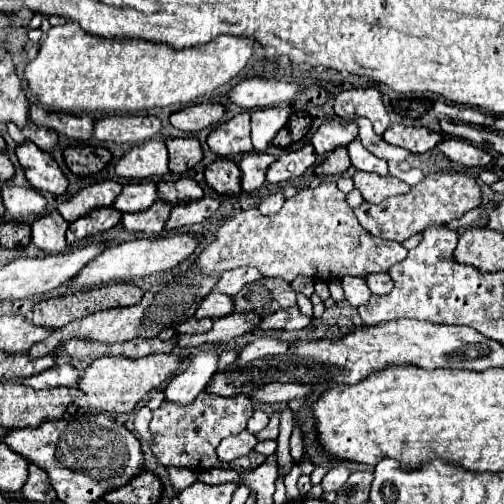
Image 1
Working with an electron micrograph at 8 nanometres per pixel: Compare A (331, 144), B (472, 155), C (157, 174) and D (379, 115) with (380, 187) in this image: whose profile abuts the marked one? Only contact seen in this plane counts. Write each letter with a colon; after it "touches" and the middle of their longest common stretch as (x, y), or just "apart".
A: apart
B: apart
C: apart
D: apart

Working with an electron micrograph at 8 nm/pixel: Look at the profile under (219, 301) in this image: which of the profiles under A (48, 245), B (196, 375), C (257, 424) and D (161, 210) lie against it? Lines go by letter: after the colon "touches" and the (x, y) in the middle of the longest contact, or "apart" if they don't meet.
A: apart
B: apart
C: apart
D: apart

